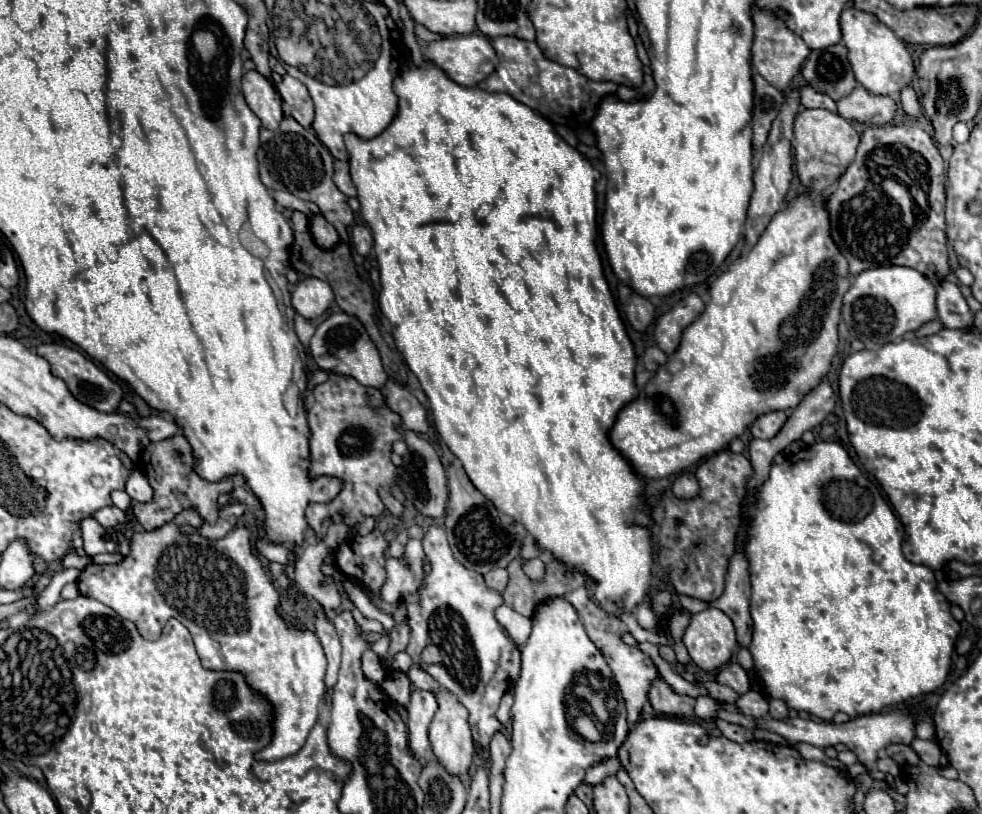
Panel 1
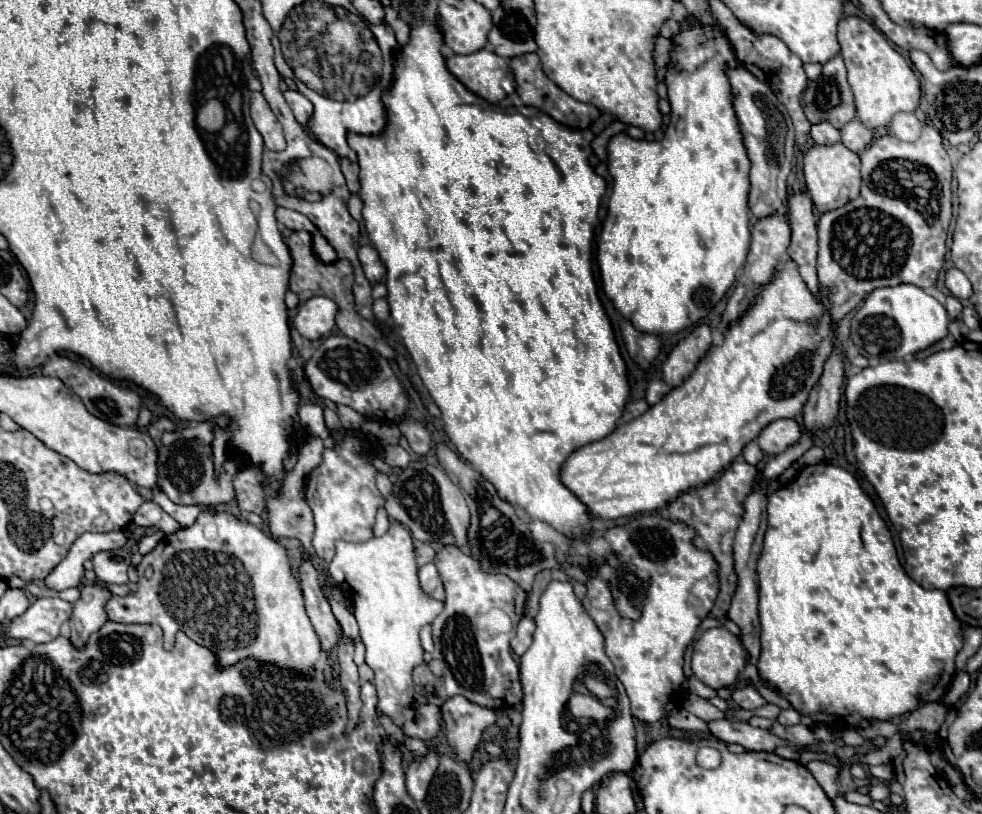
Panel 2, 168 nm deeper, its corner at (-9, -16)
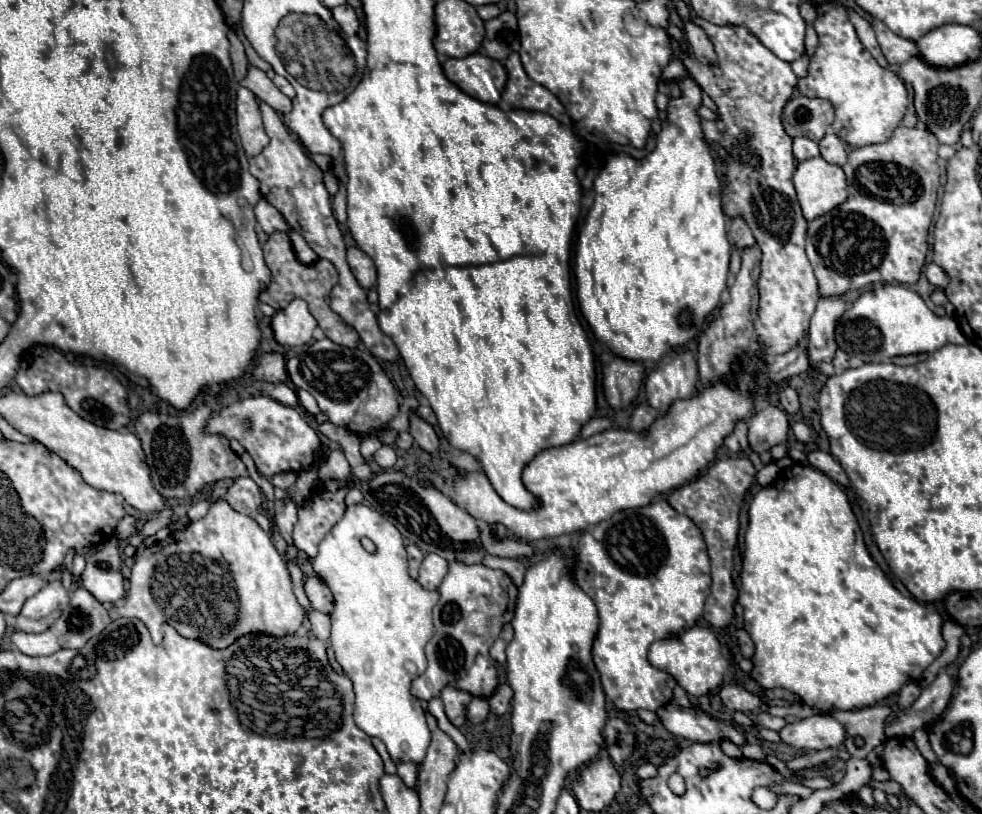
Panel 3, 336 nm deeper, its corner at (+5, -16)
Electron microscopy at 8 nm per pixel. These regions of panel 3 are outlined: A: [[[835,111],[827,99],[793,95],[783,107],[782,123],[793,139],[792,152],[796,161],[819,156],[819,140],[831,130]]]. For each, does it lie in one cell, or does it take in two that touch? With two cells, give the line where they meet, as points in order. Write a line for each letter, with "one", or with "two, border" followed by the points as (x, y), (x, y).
A: two, border (793, 139), (797, 136), (807, 136), (817, 143)

